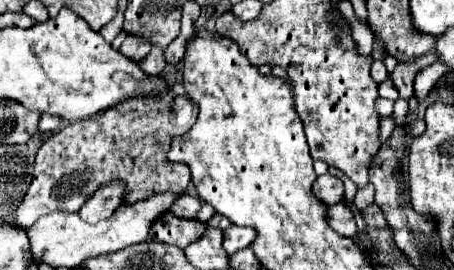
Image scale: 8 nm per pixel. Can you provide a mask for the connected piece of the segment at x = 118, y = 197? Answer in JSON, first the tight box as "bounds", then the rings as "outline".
{"bounds":[79,181,125,223],"outline":[[[111,181],[97,189],[79,209],[79,217],[87,223],[97,223],[101,219],[109,219],[115,209],[125,203],[125,183]]]}

